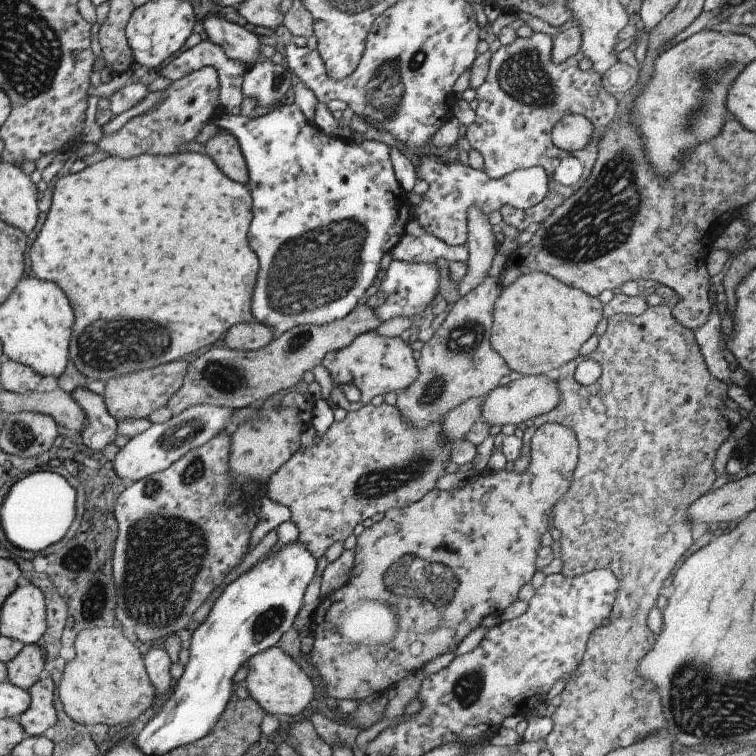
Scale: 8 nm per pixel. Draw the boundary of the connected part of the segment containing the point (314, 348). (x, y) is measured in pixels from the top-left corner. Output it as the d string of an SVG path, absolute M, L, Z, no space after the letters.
M360 302L344 318L323 325L295 326L255 351L214 346L189 362L182 386L168 399L166 408L172 416L196 405L244 409L256 400L262 401L280 390L288 390L302 380L304 372L320 365L326 354L348 346L366 331L375 331L383 320L373 308Z

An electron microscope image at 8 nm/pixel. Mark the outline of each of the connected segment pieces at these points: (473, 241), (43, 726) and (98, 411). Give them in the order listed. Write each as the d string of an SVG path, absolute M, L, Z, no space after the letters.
M478 205L468 208L466 247L470 258L467 262L466 276L457 286L460 295L468 294L488 277L487 272L492 266L493 258L499 254L494 250L496 239L491 232L492 225L490 215Z
M46 674L27 691L31 703L20 715L20 724L28 736L37 737L58 722L54 709L54 682Z
M77 386L71 397L80 405L86 418L80 432L84 444L92 450L101 450L115 439L117 420L110 416L104 397L90 391L85 386Z

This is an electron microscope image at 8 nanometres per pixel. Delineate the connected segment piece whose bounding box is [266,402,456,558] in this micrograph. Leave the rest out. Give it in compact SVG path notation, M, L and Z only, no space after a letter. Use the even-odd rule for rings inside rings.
M383 402L380 406L374 406L372 403L369 403L360 410L347 411L347 415L341 421L335 421L321 436L321 440L318 444L313 443L307 447L300 446L286 462L282 463L282 466L270 476L270 480L268 480L268 492L266 492L266 494L268 494L268 498L272 498L272 500L286 505L291 510L291 521L299 528L298 540L306 543L310 552L316 558L320 558L334 542L338 542L338 540L344 542L344 540L353 533L354 528L356 528L358 524L362 524L364 520L368 520L368 518L372 518L374 514L380 514L380 512L387 513L390 509L402 508L417 503L427 492L436 488L435 482L438 478L446 474L444 472L444 464L448 461L452 461L449 454L452 452L451 448L456 444L456 442L445 442L445 437L441 435L441 428L439 427L441 422L442 421L439 421L438 423L429 425L426 430L411 429L409 426L406 426L405 422L402 422L398 407L389 405L386 402Z

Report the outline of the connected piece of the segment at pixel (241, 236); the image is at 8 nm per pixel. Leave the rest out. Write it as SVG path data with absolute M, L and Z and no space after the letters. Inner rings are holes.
M180 151L171 155L144 153L130 157L128 160L118 155L110 155L96 164L88 165L80 172L70 173L58 179L47 218L29 248L30 262L32 262L30 268L36 277L47 281L52 280L58 284L66 292L74 308L76 320L73 324L72 342L68 354L78 372L105 383L115 375L128 374L177 361L186 354L194 354L204 346L212 346L214 342L224 338L230 326L238 322L256 322L251 304L257 281L258 258L248 246L248 226L252 217L253 198L250 189L241 182L228 178L215 165L210 155L200 154L200 152Z

